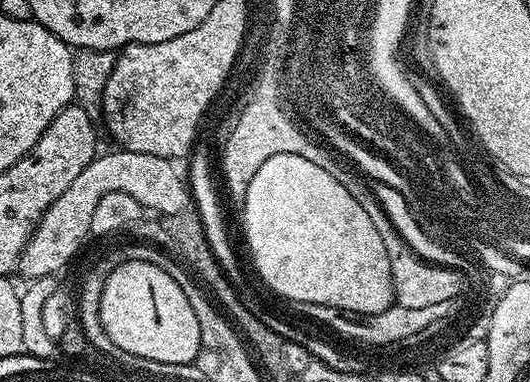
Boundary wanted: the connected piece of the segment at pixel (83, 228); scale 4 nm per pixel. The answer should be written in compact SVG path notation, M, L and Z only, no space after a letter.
M102 152L94 157L93 162L83 167L82 173L73 180L71 187L67 187L67 191L63 191L63 195L59 195L51 207L47 207L21 256L20 276L36 279L60 274L60 269L80 251L81 244L90 240L91 211L95 211L99 199L103 199L103 195L111 195L111 191L123 191L131 195L131 199L141 204L142 210L154 209L152 212L157 215L183 212L190 208L190 188L182 170L180 173L170 158L116 152Z

